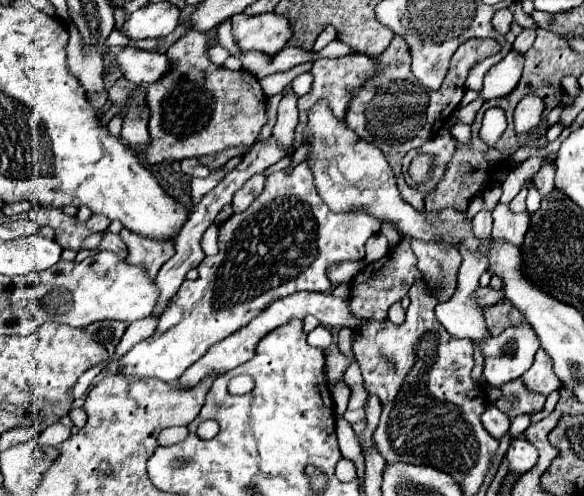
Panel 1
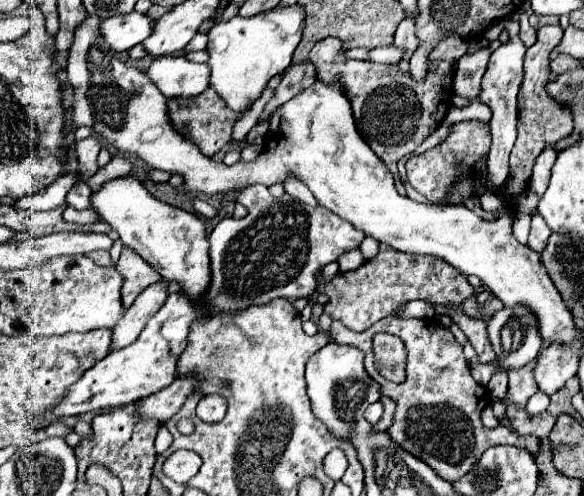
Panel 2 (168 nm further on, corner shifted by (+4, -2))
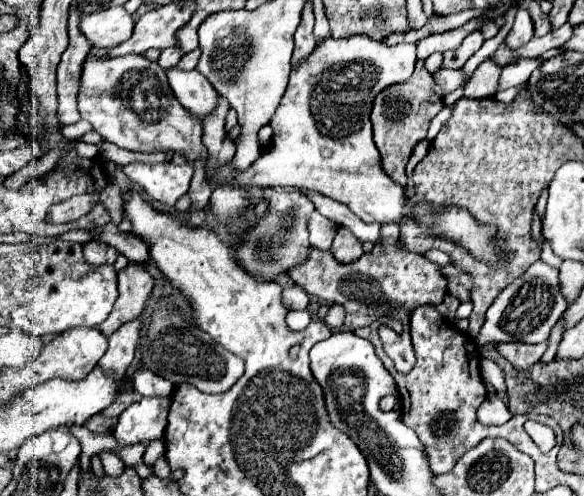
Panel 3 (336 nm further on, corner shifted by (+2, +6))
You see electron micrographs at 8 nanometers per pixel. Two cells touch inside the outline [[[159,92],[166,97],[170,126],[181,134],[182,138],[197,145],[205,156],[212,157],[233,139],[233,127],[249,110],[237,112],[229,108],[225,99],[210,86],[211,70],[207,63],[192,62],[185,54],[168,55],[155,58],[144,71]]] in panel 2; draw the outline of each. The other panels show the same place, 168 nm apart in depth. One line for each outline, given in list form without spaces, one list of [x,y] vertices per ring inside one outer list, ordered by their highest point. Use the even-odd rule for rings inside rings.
[[[183,53],[155,58],[144,73],[166,98],[194,97],[210,86],[208,64],[192,62]]]
[[[208,86],[201,94],[194,97],[169,97],[166,98],[166,101],[166,115],[169,115],[170,126],[181,134],[182,138],[196,144],[197,149],[208,157],[216,155],[225,144],[231,142],[233,127],[249,110],[249,107],[247,107],[244,111],[237,112],[229,108],[225,99],[217,94],[213,86]]]

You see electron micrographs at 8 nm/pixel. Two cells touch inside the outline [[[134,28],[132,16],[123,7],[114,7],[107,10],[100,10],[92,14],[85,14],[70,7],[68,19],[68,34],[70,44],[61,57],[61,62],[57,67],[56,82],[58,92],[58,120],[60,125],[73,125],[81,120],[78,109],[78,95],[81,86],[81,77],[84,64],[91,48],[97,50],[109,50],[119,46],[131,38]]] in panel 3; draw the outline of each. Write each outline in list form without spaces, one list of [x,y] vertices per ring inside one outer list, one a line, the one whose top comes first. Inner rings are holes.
[[[70,7],[68,34],[70,44],[57,67],[56,82],[58,92],[58,120],[60,125],[73,125],[81,120],[78,109],[78,95],[84,64],[92,46],[79,30],[82,12]]]
[[[123,7],[82,13],[79,20],[79,30],[97,50],[109,50],[126,42],[131,38],[133,28],[132,16]]]

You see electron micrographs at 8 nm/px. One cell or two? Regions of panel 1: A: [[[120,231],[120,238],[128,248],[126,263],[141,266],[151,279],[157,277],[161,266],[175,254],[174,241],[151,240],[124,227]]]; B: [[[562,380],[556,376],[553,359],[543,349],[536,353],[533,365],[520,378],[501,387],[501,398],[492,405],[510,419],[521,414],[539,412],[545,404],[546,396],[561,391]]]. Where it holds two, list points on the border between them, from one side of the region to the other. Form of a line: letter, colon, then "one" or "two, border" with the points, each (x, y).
A: one
B: two, border (520, 377), (521, 381), (530, 390), (545, 396)

